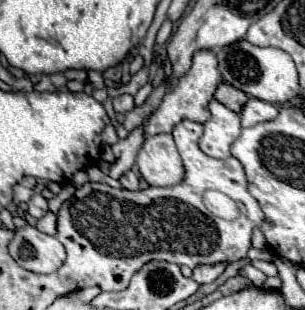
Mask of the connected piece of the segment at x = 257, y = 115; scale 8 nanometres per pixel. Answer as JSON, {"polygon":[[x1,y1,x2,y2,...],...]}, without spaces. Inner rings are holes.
{"polygon":[[250,97,248,99,248,107,244,107,244,111,240,113,240,119,242,119,242,127,252,127,256,123,262,123,262,121,270,121,278,115,278,107,268,103,268,101,260,101,256,97]]}

